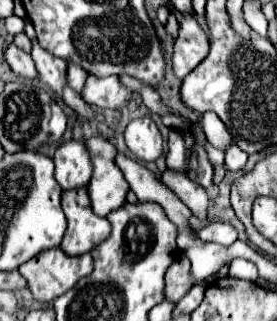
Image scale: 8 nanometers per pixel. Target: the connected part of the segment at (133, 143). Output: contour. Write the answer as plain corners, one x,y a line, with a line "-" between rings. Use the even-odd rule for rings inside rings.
135,119
125,129
125,143
139,161
155,161
163,153
163,139
153,119

